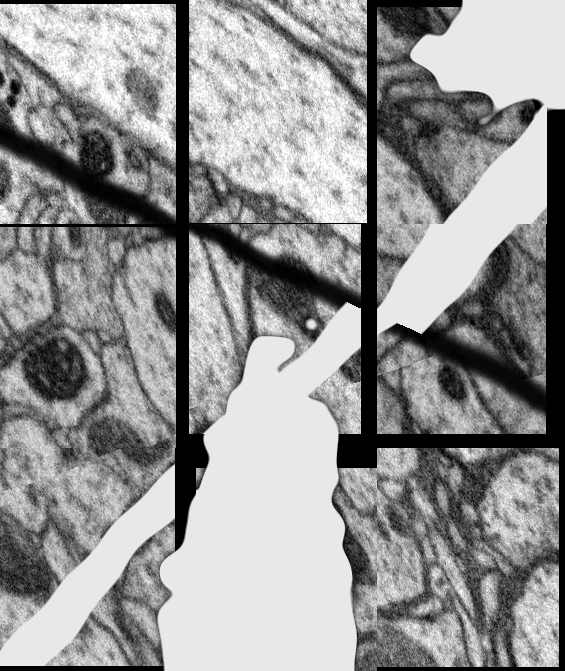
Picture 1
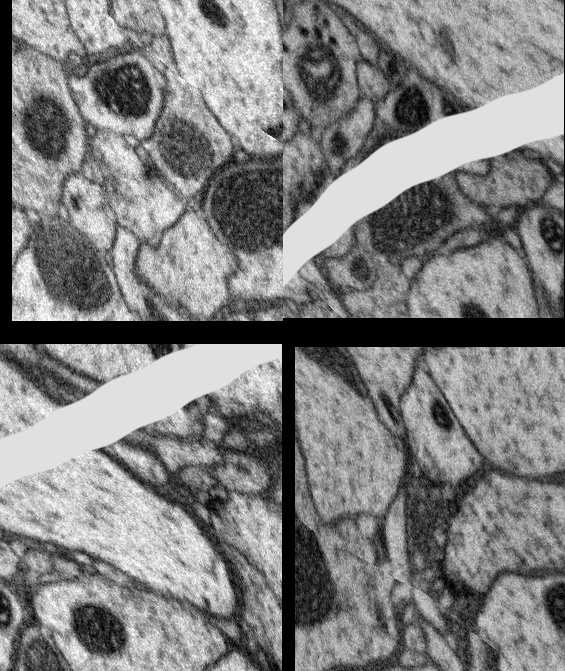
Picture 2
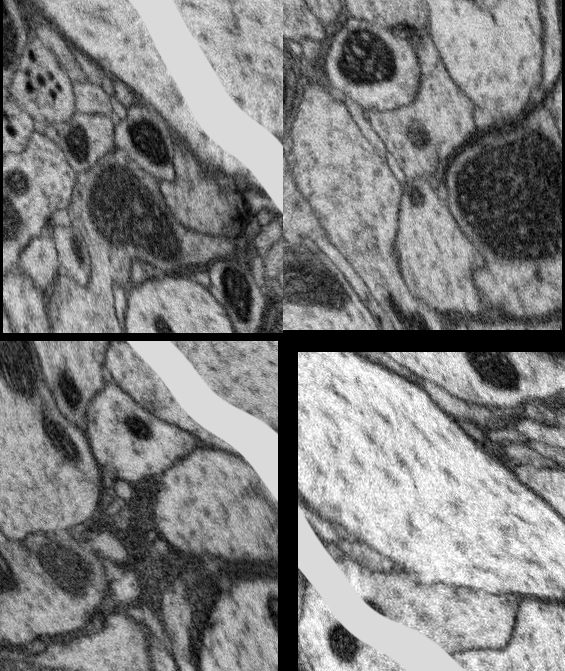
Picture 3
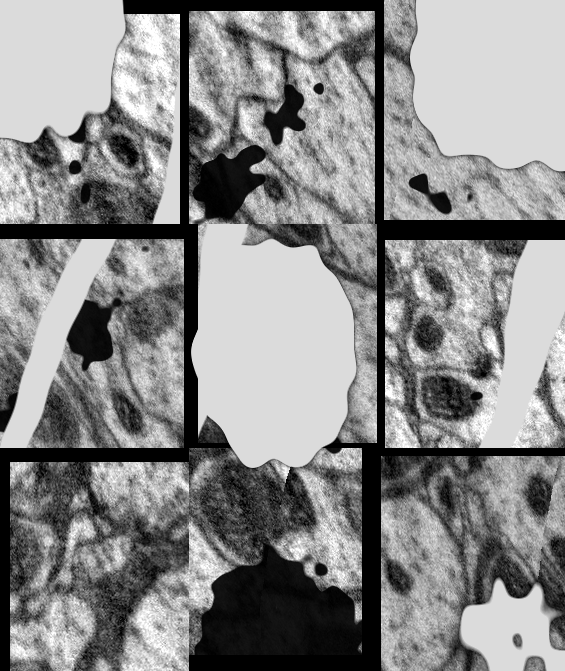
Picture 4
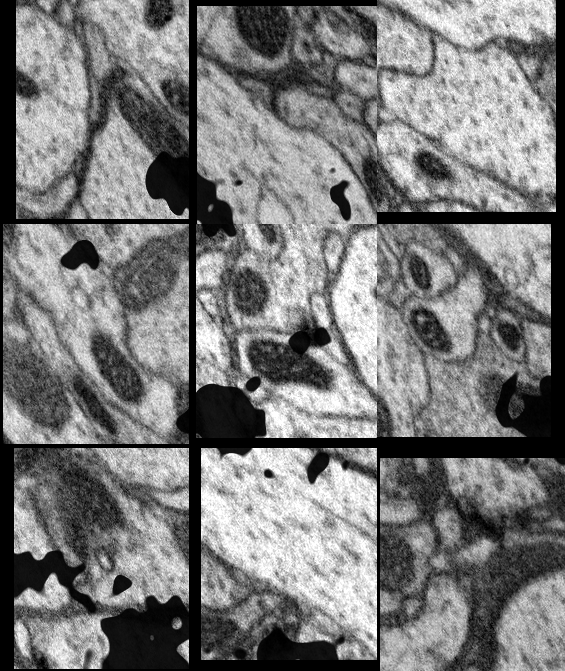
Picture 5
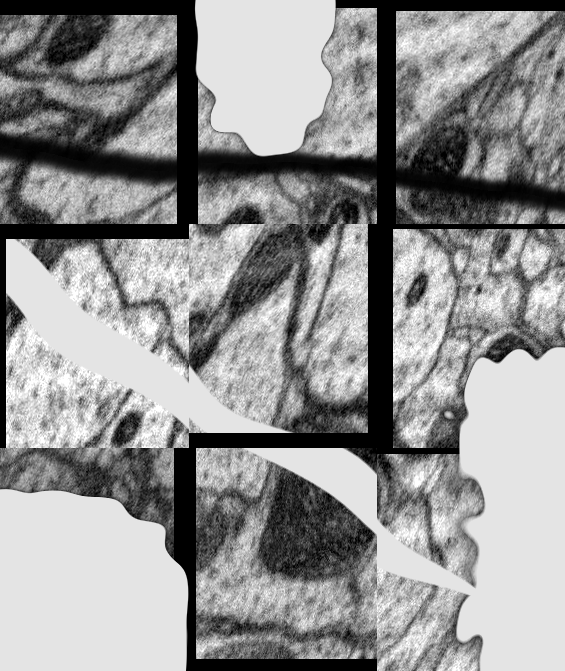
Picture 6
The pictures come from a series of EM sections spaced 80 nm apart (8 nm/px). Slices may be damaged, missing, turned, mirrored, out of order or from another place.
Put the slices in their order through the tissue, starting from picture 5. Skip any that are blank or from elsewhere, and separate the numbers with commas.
5, 4, 3, 6, 1, 2

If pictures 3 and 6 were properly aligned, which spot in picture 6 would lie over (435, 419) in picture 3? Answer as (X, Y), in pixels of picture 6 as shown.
(166, 95)

